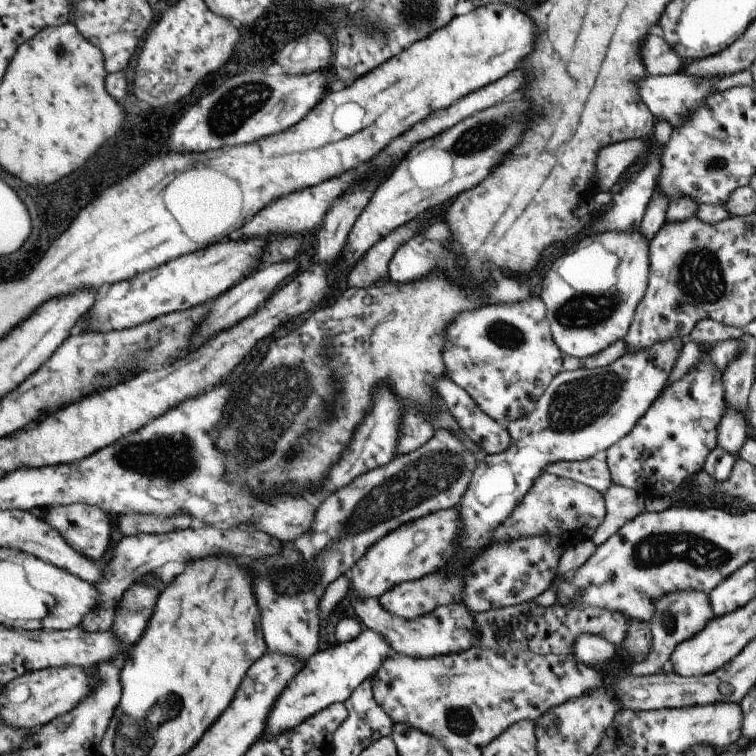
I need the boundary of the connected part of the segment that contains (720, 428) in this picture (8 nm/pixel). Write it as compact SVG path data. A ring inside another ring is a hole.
M726 406L721 420L717 426L717 445L729 454L737 454L743 442L747 439L747 423L744 414L737 412L735 408Z

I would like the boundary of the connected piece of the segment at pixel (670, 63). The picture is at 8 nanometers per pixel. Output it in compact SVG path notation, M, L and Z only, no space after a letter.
M657 34L645 38L645 44L641 46L641 58L651 76L671 75L683 69L682 59L673 54L673 50Z

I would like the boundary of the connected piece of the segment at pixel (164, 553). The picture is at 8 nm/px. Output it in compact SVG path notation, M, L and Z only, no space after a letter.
M211 526L199 528L197 532L189 530L173 530L167 534L135 534L127 535L121 538L115 546L113 546L113 556L107 562L105 570L103 570L103 578L95 584L97 586L97 594L101 598L101 602L97 602L97 610L89 610L89 614L85 614L79 626L85 632L106 632L110 631L113 621L113 610L117 606L117 600L121 598L121 594L133 584L137 582L143 574L149 574L153 570L157 570L159 566L163 566L165 562L185 562L195 560L195 558L203 558L209 554L233 554L233 556L247 556L247 558L263 558L263 556L273 556L279 552L279 542L263 532L257 530L247 530L247 528L231 528L231 530L217 530Z

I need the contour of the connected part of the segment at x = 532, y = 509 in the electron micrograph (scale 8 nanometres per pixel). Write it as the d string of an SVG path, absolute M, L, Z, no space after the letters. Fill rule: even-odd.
M543 472L533 480L521 502L511 510L509 518L505 518L501 526L493 530L491 540L501 542L501 540L513 540L513 538L537 536L537 534L559 536L563 532L577 530L581 541L584 541L589 539L603 518L605 518L605 506L603 496L599 492L589 486Z

